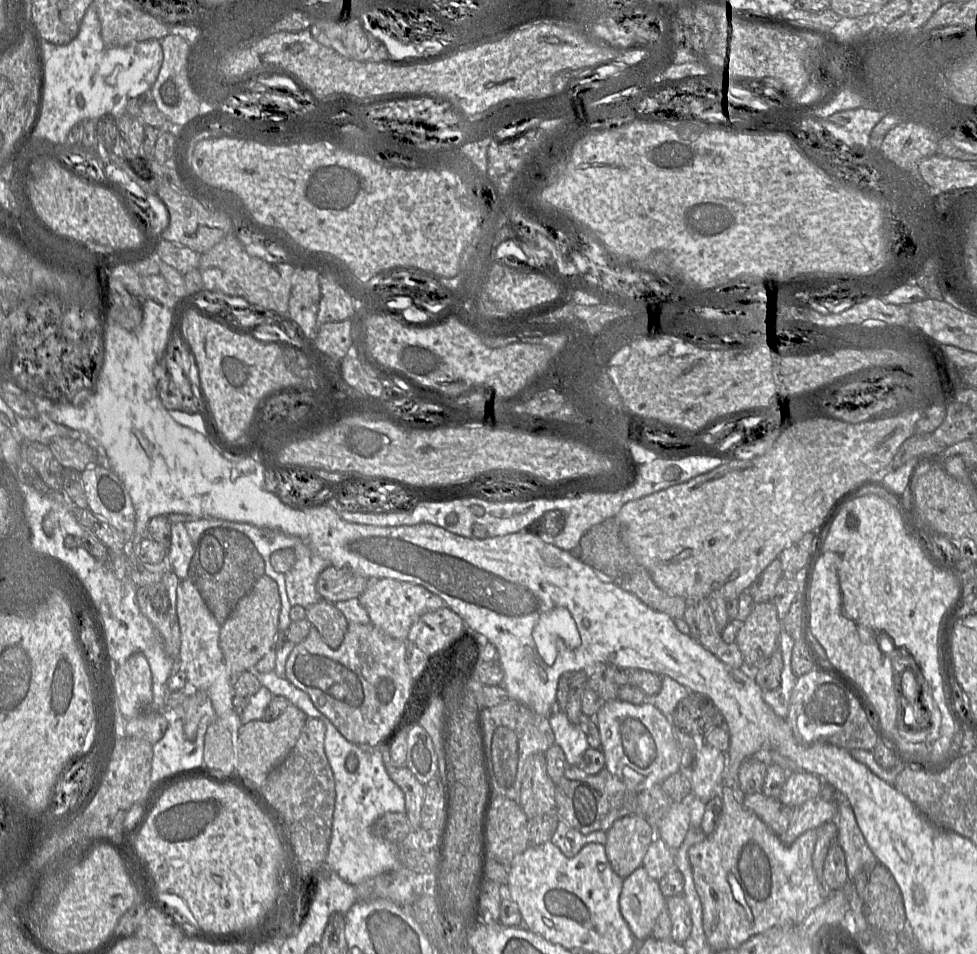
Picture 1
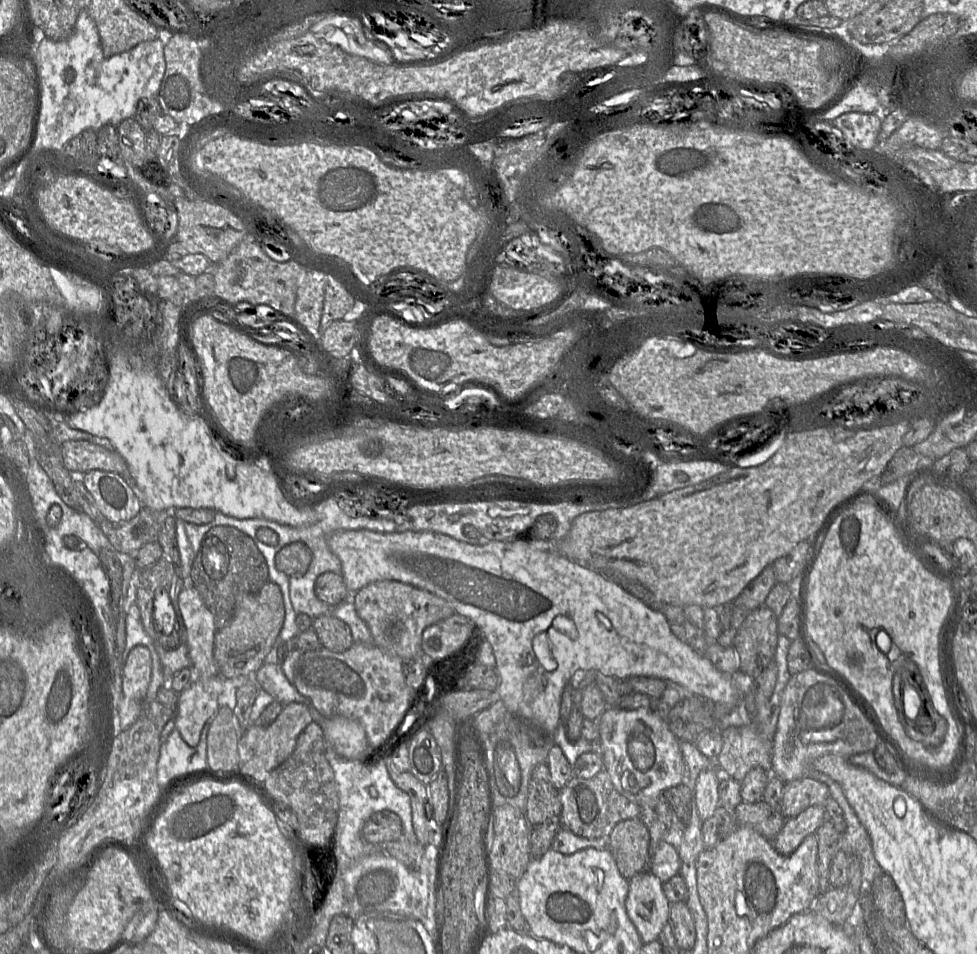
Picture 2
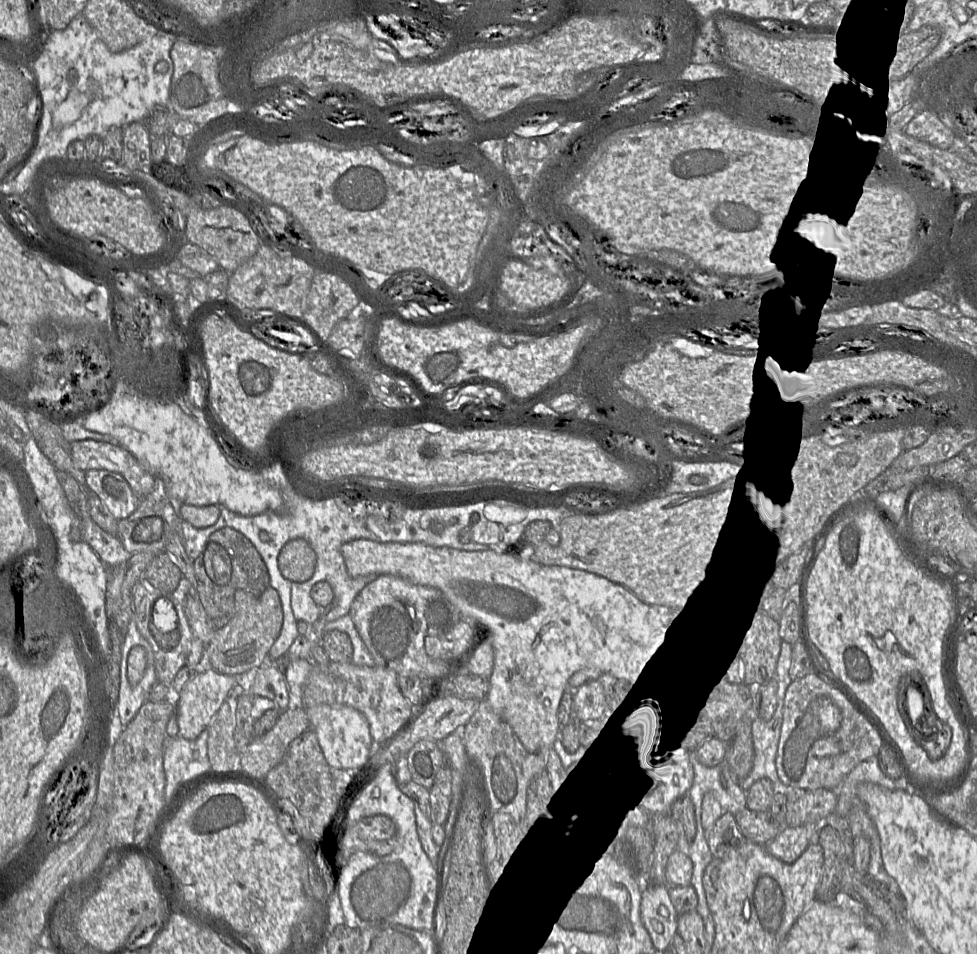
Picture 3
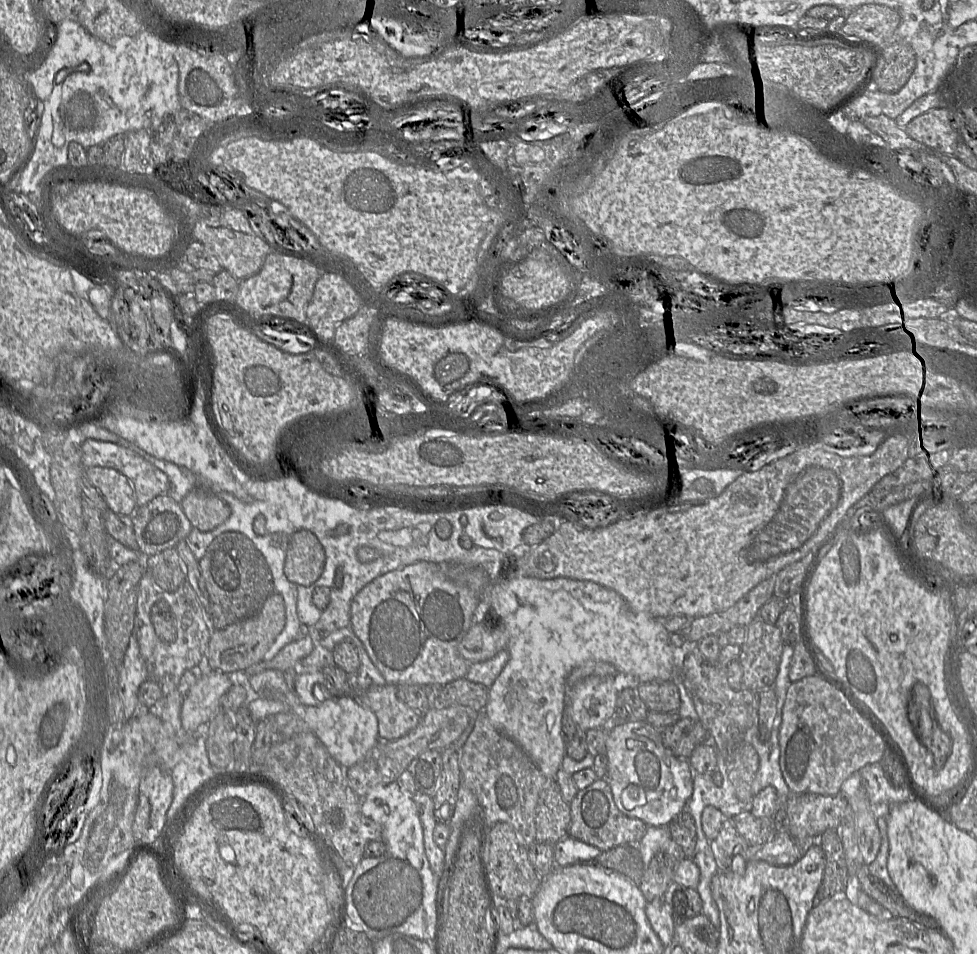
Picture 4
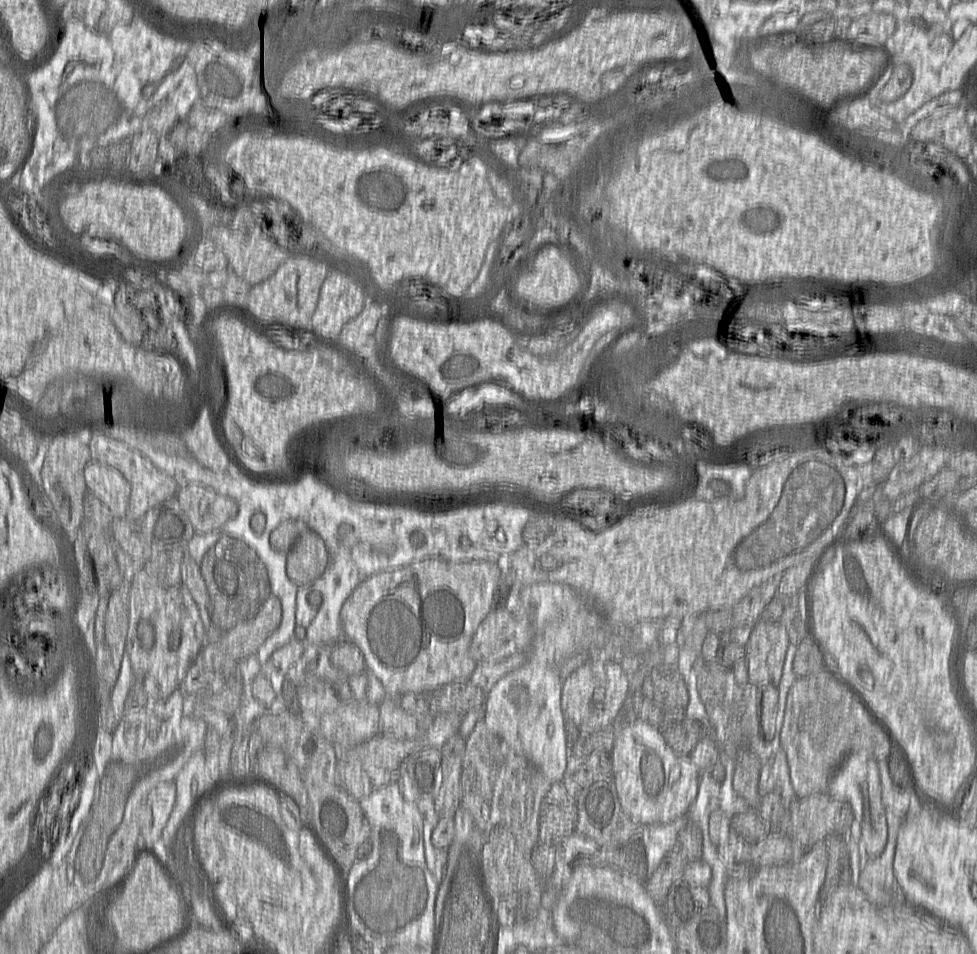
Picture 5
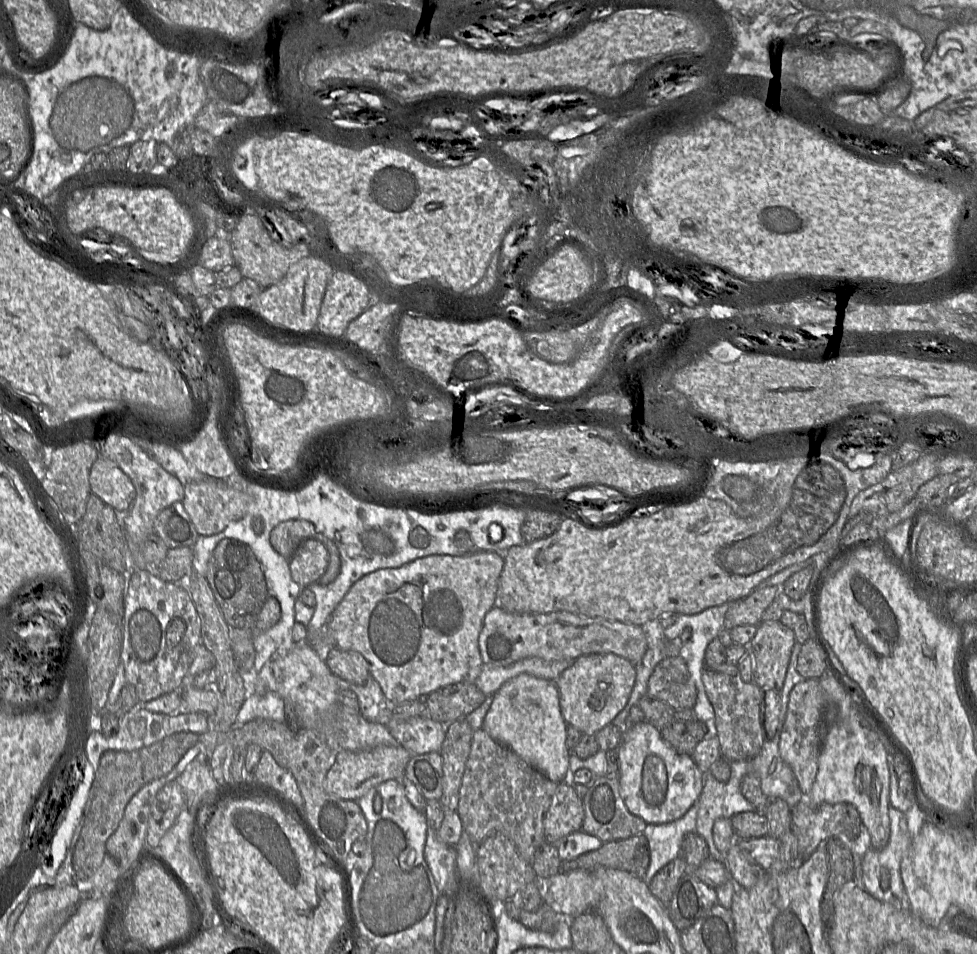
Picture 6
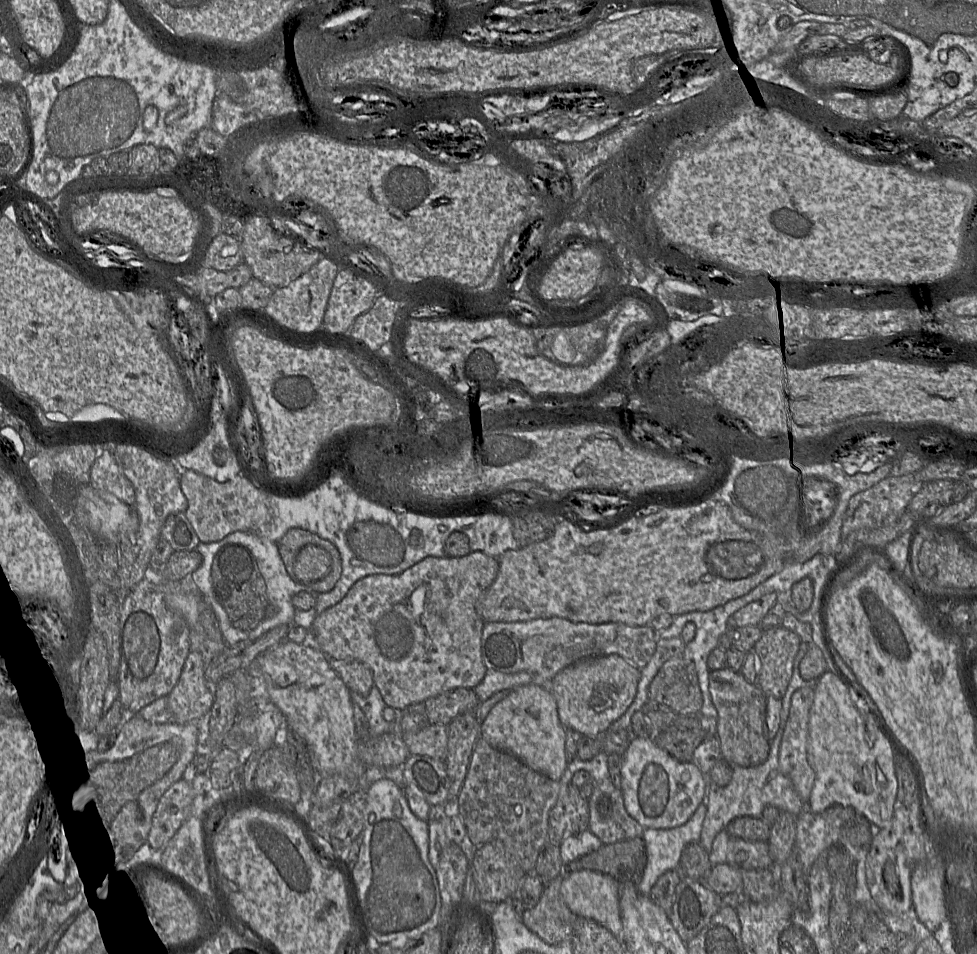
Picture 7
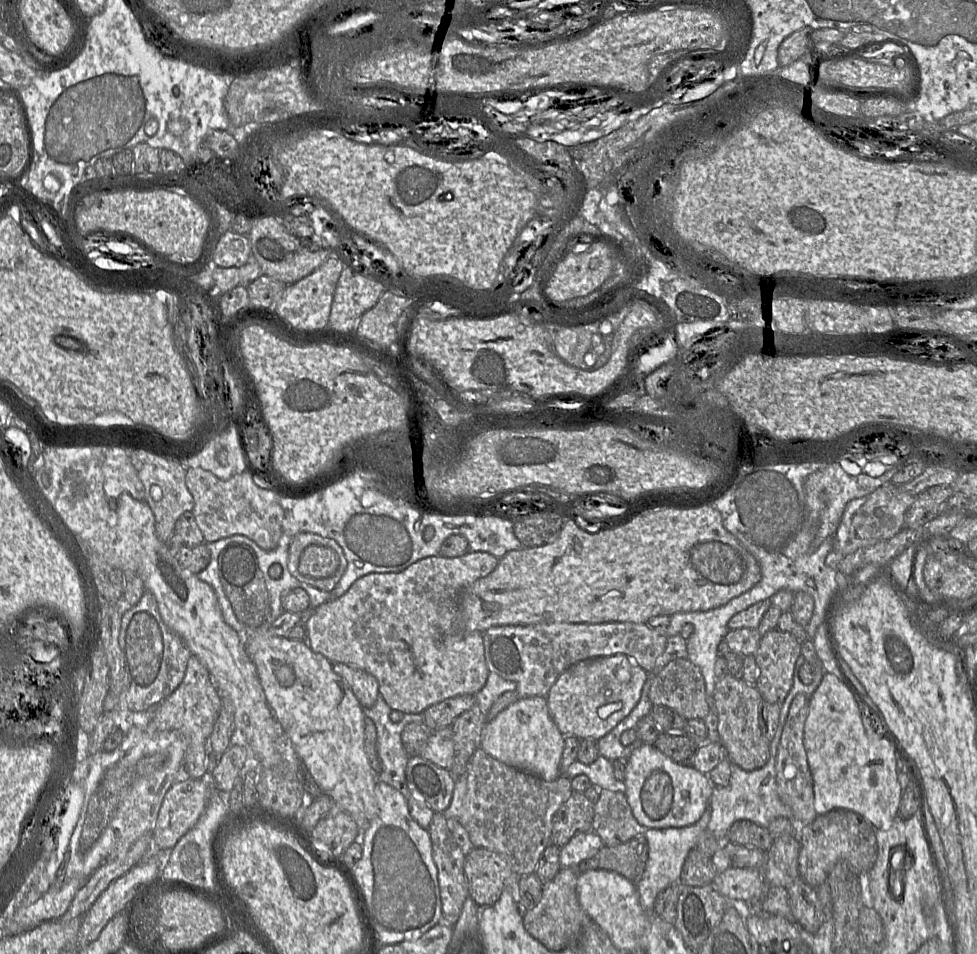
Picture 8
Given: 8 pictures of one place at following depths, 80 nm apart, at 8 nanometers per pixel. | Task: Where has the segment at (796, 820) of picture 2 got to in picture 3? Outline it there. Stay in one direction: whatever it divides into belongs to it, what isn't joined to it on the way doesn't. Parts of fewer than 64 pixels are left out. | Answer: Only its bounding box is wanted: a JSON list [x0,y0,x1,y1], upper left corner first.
[764,824,820,864]

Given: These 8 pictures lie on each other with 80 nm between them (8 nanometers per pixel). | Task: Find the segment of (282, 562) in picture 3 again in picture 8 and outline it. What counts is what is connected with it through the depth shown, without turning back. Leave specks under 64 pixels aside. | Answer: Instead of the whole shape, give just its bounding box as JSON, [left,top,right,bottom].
[298,545,339,579]

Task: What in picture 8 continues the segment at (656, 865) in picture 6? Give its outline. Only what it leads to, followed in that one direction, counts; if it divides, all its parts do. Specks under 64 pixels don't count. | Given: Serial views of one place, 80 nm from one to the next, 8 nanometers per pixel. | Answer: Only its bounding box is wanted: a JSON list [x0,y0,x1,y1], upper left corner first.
[636,805,711,912]

